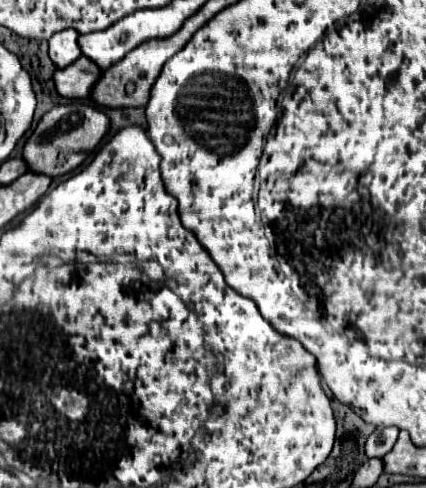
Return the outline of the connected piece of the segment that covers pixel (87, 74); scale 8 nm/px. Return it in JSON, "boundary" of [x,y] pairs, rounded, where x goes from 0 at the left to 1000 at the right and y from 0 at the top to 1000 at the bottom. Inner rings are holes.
{"boundary":[[[183,117],[169,133],[131,141],[127,174],[146,199],[197,203],[211,195],[211,182],[230,166],[235,150],[239,145],[207,117]]]}

